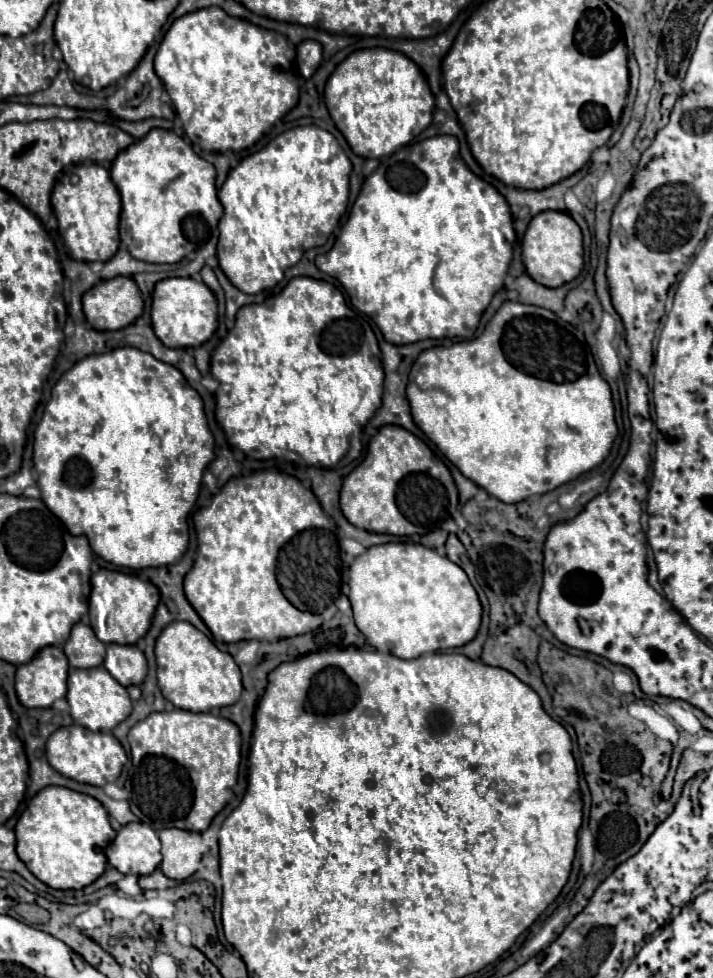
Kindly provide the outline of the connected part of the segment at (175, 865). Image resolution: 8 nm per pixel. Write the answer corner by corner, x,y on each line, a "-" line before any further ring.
165,828
159,832
161,840
161,872
171,880
185,880
197,872
203,844
199,832
187,832
179,828

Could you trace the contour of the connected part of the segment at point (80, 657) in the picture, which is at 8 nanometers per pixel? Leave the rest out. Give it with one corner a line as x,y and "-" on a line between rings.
79,622
71,628
71,636
63,646
73,668
95,668
103,664
105,644
95,636
91,626

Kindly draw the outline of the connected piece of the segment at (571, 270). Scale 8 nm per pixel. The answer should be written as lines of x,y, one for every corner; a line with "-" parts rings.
541,212
535,216
527,226
521,248
527,274
547,288
559,288
567,284
583,270
583,234
577,222
565,212

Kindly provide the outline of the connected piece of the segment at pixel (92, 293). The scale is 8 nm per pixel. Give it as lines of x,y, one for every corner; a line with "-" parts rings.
129,276
101,280
83,294
83,314
95,330
119,330
143,312
139,288

